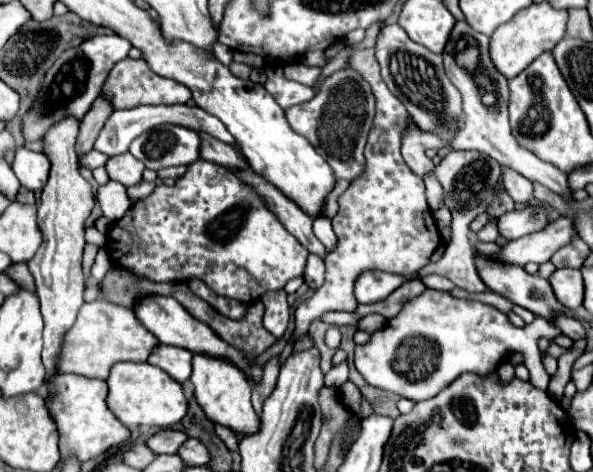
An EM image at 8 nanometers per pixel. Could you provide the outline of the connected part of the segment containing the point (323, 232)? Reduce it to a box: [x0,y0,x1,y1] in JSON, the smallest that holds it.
[313,217,337,251]

